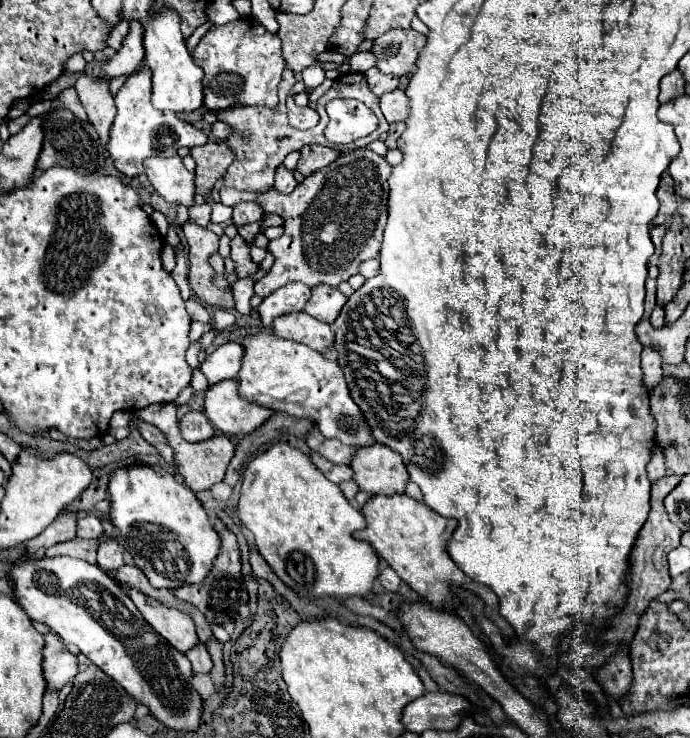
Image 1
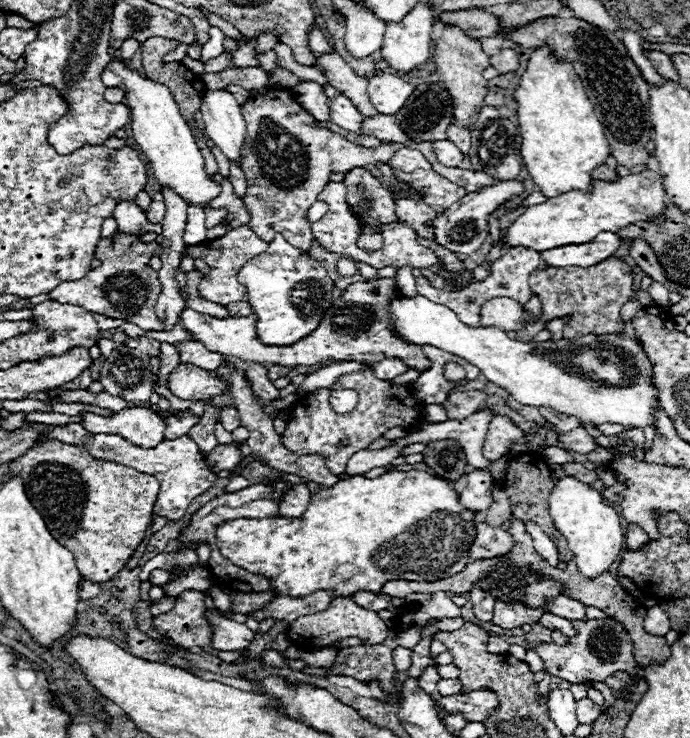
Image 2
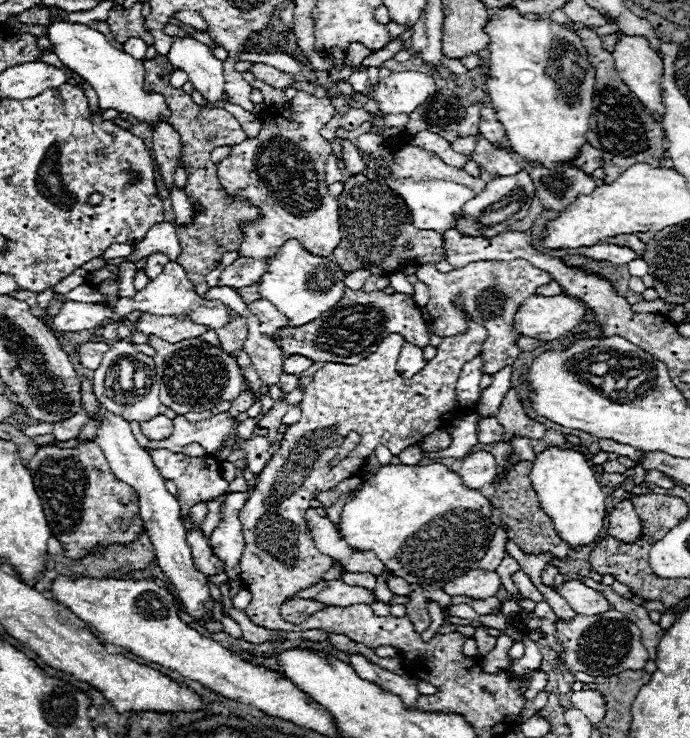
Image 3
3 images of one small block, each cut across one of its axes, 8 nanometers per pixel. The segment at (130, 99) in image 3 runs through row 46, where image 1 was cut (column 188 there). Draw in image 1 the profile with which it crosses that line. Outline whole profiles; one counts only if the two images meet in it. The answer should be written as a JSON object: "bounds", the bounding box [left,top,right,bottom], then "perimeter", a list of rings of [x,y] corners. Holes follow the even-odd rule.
{"bounds":[144,8,204,114],"perimeter":[[[166,8],[156,16],[144,22],[144,64],[152,70],[152,104],[158,110],[172,110],[176,114],[188,114],[198,110],[204,104],[202,94],[202,68],[192,60],[182,32],[180,20],[174,12]]]}

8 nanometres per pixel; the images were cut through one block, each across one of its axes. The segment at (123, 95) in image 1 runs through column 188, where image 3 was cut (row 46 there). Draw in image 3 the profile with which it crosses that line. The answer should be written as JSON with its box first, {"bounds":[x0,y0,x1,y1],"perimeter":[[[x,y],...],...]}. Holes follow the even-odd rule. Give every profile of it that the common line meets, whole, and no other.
{"bounds":[122,38,148,60],"perimeter":[[[130,38],[130,40],[124,44],[122,50],[128,52],[128,54],[132,54],[132,56],[138,58],[138,60],[144,60],[144,58],[146,58],[146,50],[148,50],[148,46],[146,46],[146,42],[140,40],[140,38]]]}

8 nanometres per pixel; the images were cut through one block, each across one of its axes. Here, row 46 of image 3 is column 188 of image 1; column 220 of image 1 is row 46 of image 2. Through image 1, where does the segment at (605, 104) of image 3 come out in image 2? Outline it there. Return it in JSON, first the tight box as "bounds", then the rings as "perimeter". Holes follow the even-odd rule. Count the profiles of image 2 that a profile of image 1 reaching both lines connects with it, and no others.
{"bounds":[512,16,652,168],"perimeter":[[[548,16],[512,32],[512,40],[524,48],[548,46],[554,50],[554,56],[558,60],[572,64],[582,80],[590,102],[594,106],[600,106],[596,108],[596,116],[604,126],[604,134],[610,144],[610,154],[616,158],[616,162],[626,168],[634,168],[636,164],[648,162],[650,156],[646,150],[646,142],[648,132],[652,128],[648,84],[632,62],[632,58],[628,56],[624,44],[612,32],[578,18]]]}

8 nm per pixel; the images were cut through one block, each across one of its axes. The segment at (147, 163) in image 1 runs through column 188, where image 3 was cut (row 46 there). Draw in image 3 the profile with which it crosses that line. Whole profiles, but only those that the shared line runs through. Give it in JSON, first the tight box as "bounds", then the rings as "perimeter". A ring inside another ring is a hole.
{"bounds":[168,38,226,102],"perimeter":[[[174,38],[168,60],[174,68],[188,74],[188,80],[206,98],[206,102],[222,102],[226,86],[224,68],[222,60],[214,58],[208,46],[196,42],[194,38]]]}

